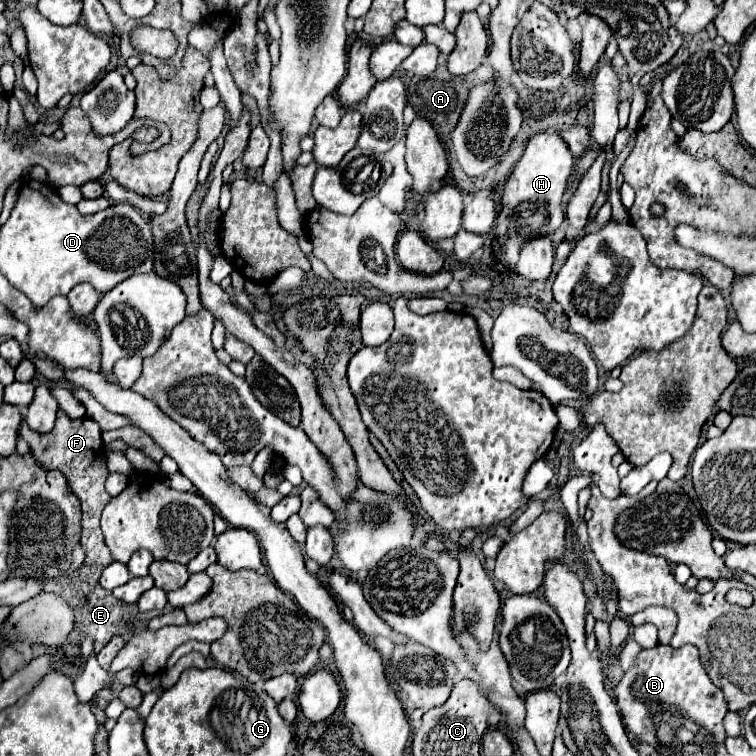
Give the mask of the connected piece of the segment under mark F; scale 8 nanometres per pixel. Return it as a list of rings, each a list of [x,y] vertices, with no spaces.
[[[63,411],[57,413],[57,423],[51,433],[35,433],[27,427],[23,421],[19,427],[19,435],[31,445],[31,453],[45,469],[59,469],[67,481],[73,493],[81,499],[83,509],[83,547],[87,551],[87,565],[109,565],[113,563],[113,557],[103,541],[103,533],[99,527],[99,517],[103,507],[111,501],[111,495],[105,491],[105,479],[109,475],[107,465],[103,463],[103,441],[101,441],[101,429],[91,421],[89,417],[81,419],[69,419]]]

